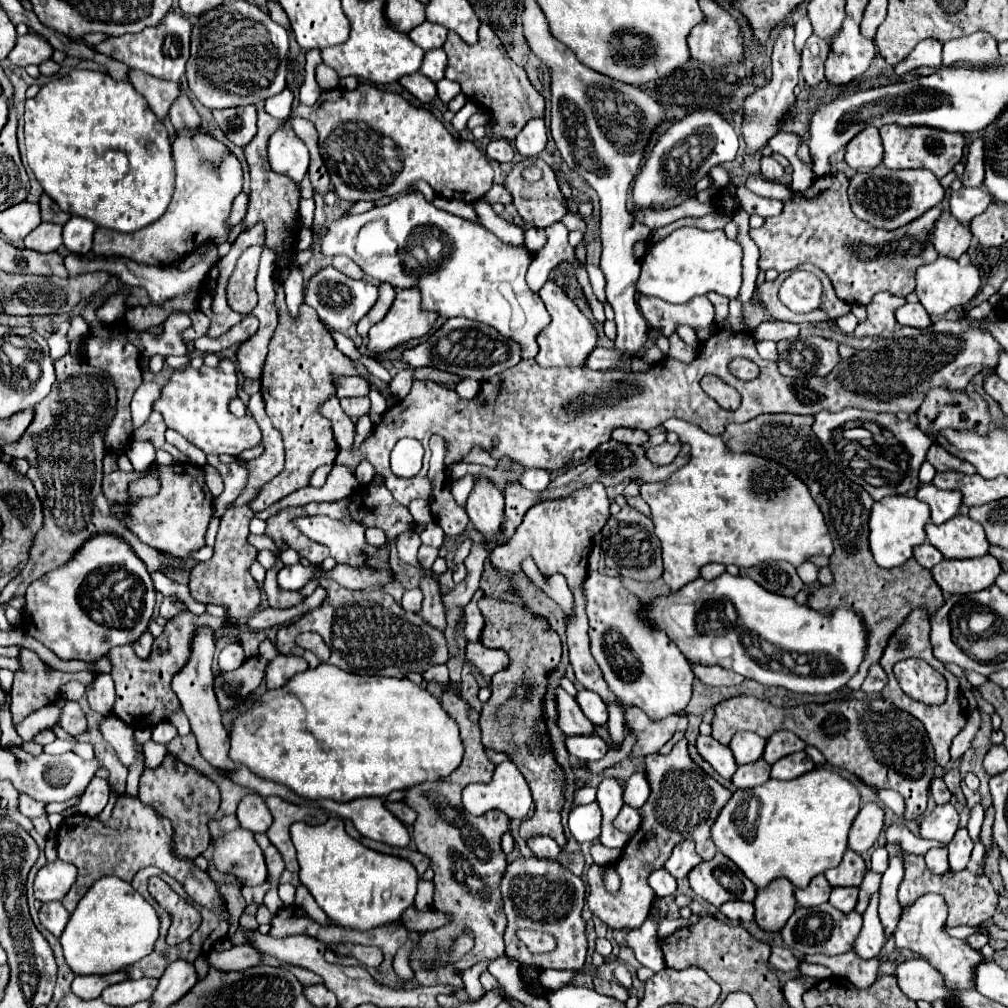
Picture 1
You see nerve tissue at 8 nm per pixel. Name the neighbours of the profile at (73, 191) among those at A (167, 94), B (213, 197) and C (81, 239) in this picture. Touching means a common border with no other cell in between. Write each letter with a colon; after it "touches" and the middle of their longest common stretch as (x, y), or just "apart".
A: touches (145, 100)
B: touches (165, 209)
C: touches (86, 218)

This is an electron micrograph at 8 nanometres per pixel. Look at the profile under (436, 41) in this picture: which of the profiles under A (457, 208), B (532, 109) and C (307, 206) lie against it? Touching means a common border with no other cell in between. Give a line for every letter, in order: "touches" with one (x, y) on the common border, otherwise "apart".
A: apart
B: touches (445, 39)
C: apart

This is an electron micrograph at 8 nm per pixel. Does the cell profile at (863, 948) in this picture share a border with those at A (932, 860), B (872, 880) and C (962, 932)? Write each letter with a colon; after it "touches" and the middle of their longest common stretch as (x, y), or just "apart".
A: apart
B: touches (869, 901)
C: apart

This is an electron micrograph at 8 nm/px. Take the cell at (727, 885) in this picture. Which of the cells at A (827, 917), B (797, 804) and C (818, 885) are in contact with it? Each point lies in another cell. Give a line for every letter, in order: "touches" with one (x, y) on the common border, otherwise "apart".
A: apart
B: touches (738, 867)
C: apart

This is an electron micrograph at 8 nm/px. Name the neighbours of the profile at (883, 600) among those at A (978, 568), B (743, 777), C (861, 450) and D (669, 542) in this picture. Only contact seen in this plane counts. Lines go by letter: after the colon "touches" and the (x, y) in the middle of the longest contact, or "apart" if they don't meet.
A: touches (936, 583)
B: apart
C: touches (837, 465)
D: touches (802, 481)

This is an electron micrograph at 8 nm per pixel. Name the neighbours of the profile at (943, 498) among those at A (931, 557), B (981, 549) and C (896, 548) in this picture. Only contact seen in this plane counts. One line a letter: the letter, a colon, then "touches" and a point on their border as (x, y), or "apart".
A: apart
B: touches (943, 522)
C: touches (925, 504)

